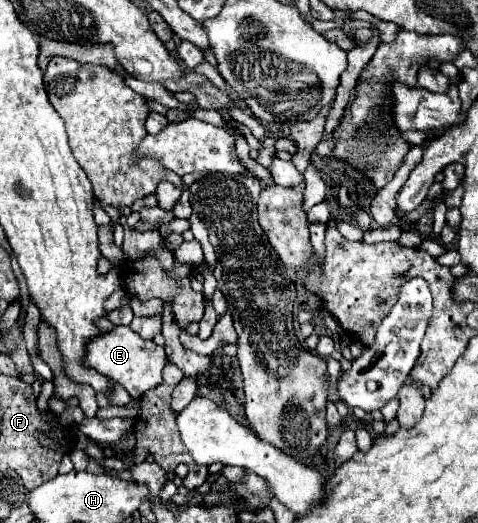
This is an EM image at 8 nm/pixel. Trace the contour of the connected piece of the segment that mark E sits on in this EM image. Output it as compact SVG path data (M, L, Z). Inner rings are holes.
M117 326L115 330L99 338L91 338L91 342L87 344L87 366L93 366L93 370L97 370L99 374L121 384L133 400L141 398L143 392L159 386L165 364L165 350L157 346L153 340L143 340L129 326Z

